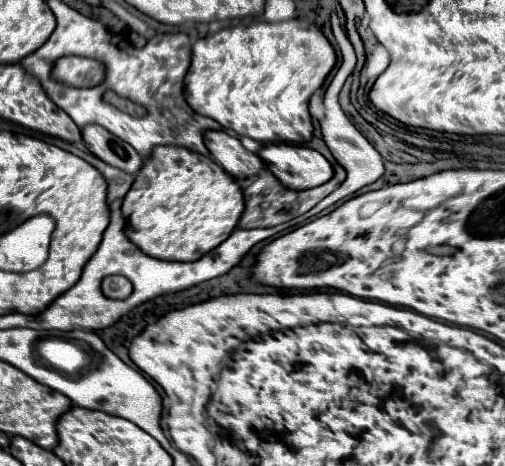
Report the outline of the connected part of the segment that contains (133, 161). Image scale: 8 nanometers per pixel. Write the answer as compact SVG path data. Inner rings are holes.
M87 125L81 129L81 135L87 149L109 165L127 173L137 173L141 169L143 159L139 157L139 153L101 125Z

